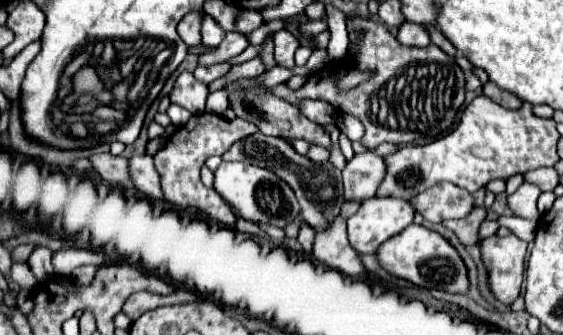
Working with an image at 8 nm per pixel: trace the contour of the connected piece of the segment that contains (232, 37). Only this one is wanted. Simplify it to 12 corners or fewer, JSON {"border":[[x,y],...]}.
{"border":[[227,32],[225,40],[199,64],[217,64],[241,54],[249,46],[249,34]]}

